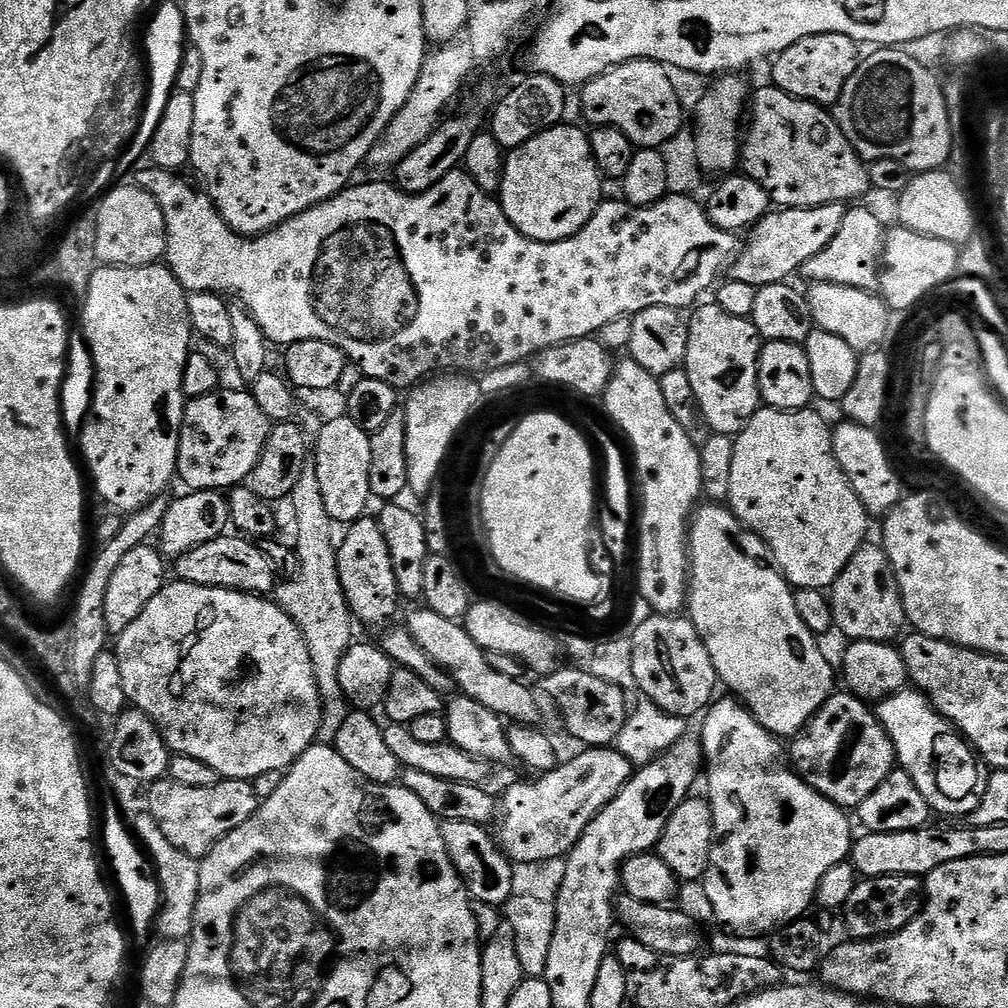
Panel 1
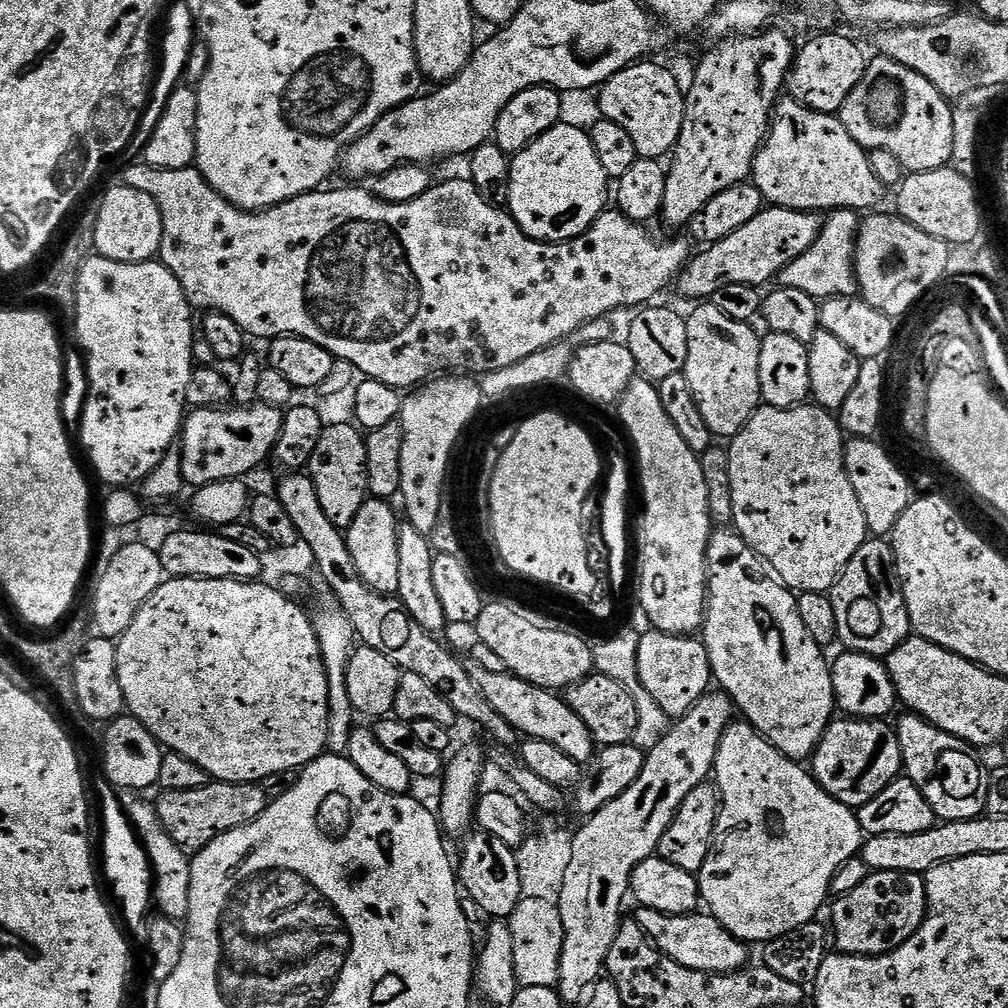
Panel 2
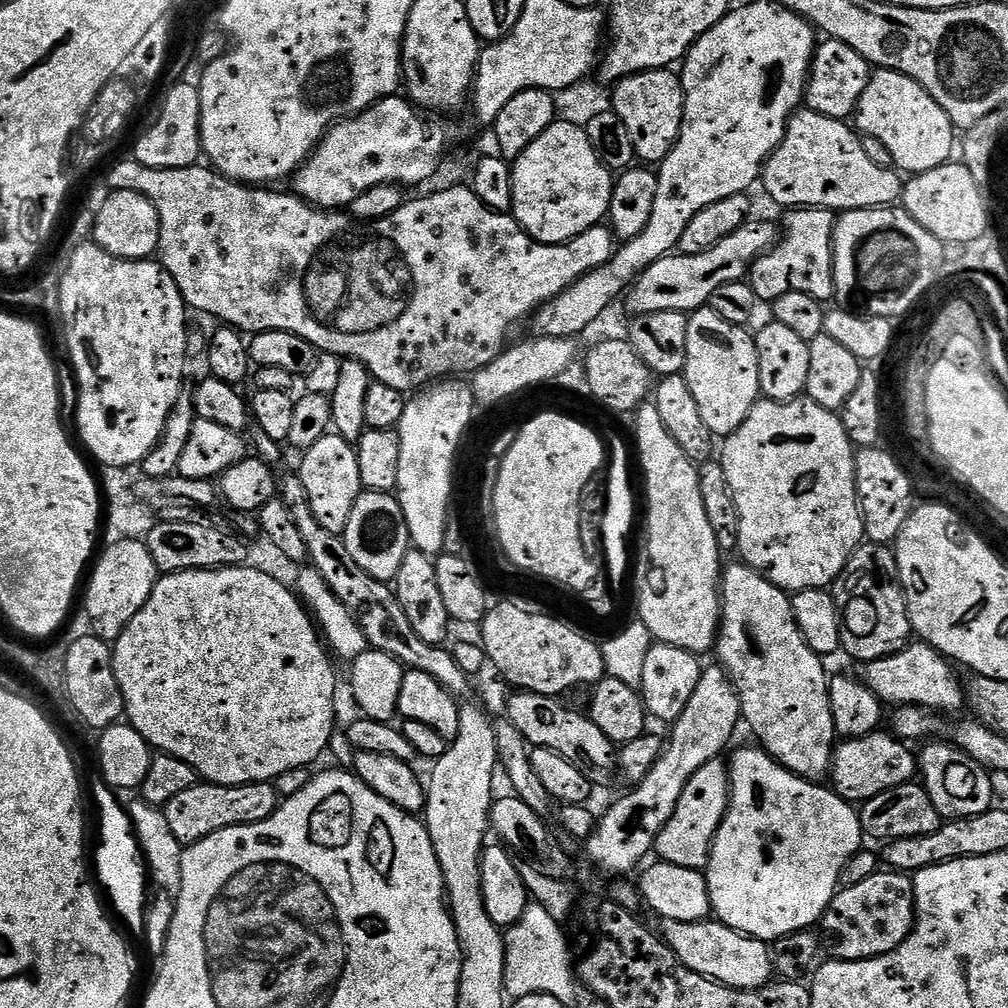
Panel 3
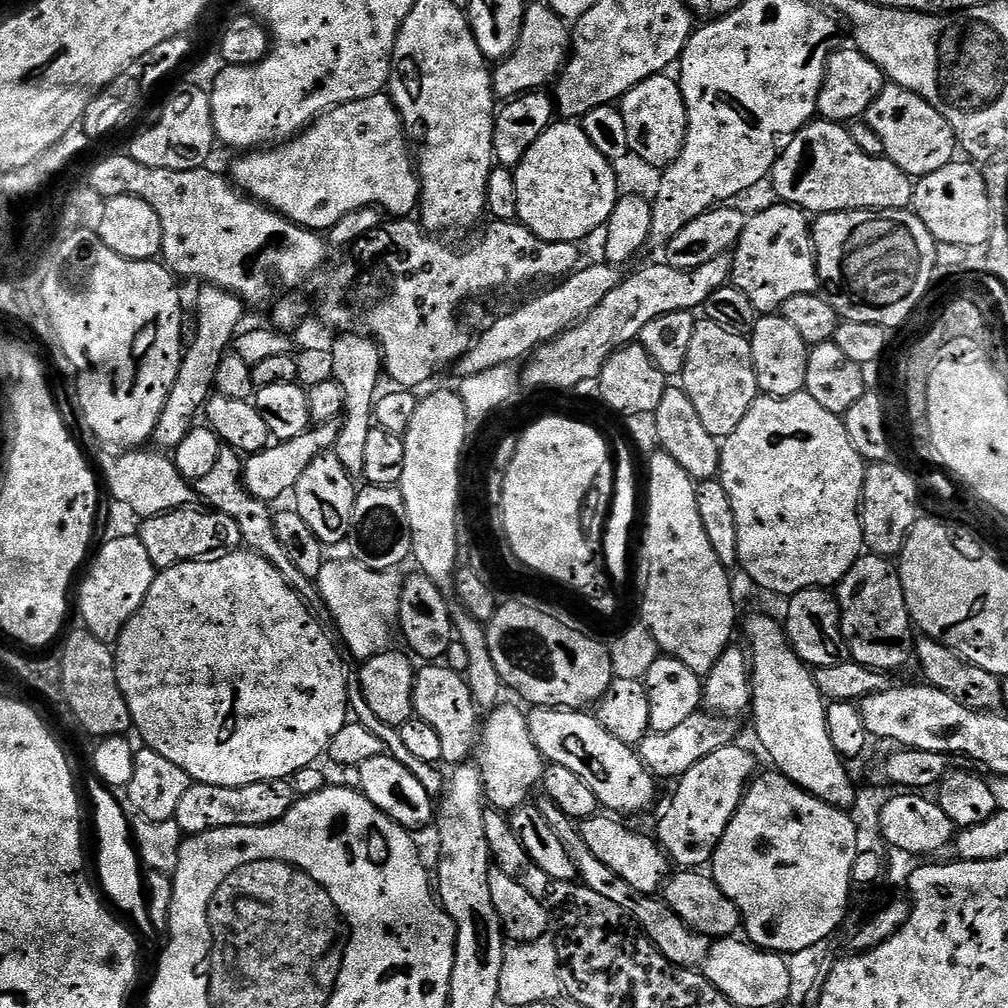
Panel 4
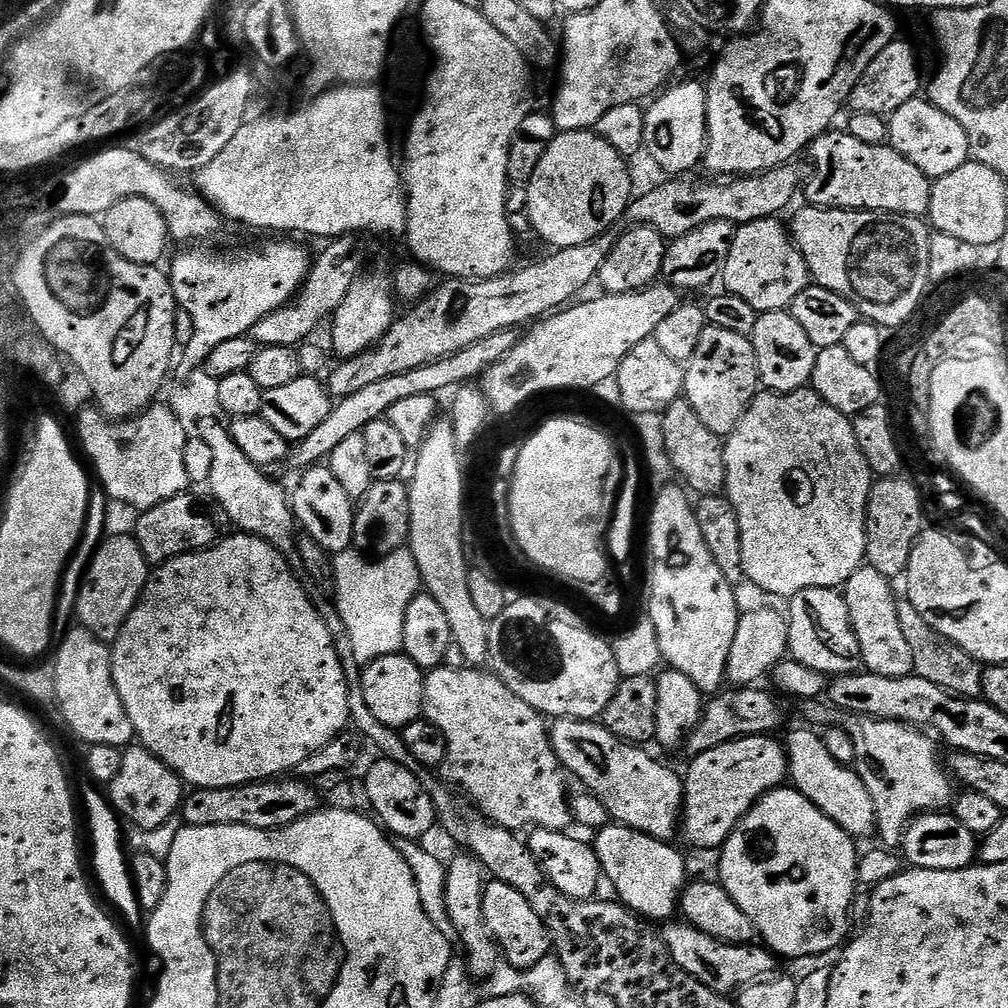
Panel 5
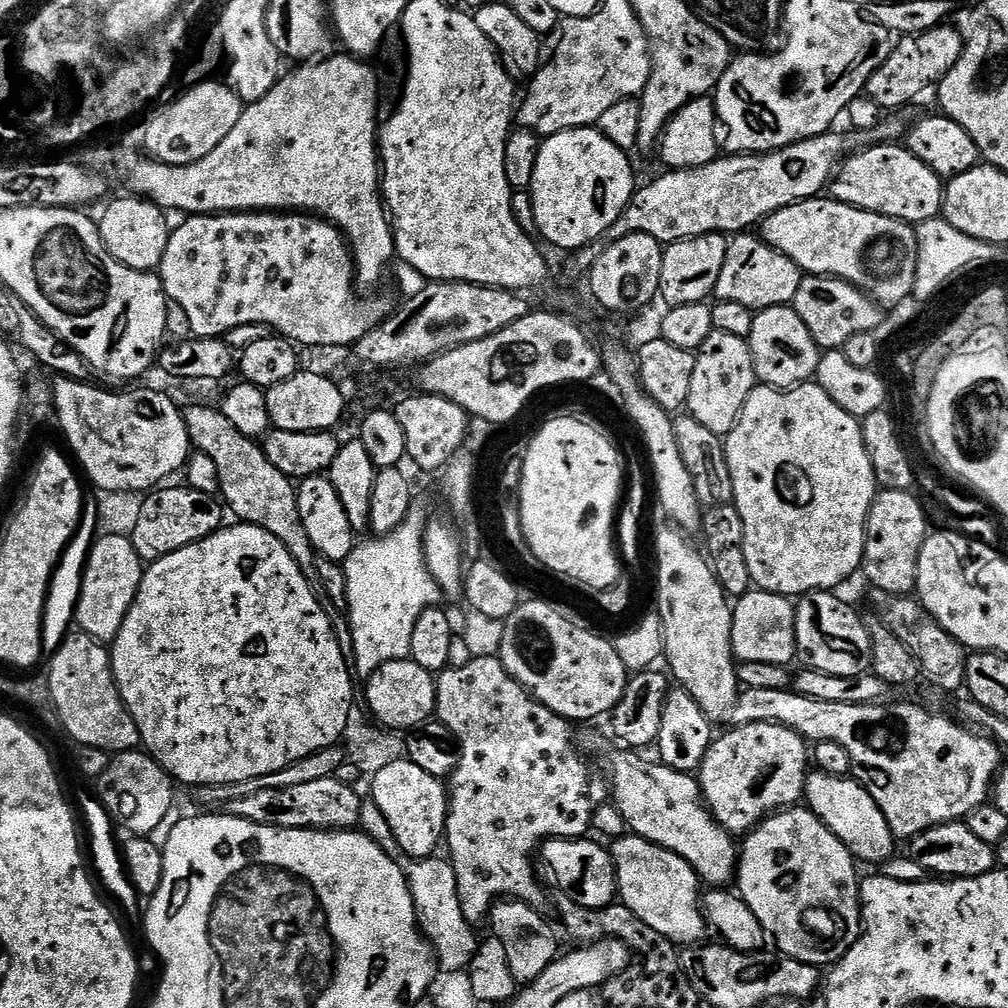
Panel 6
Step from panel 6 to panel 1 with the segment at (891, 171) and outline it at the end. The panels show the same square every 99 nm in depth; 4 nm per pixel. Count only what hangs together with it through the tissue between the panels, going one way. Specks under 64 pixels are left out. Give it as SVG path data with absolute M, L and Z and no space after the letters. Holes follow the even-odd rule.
M767 86L768 88L755 89L754 95L750 100L750 120L752 116L752 125L747 125L746 135L742 140L742 168L747 175L758 181L762 187L768 192L768 197L772 199L773 205L780 208L813 208L814 206L822 206L823 204L844 204L845 202L856 202L864 191L869 191L868 168L865 161L861 160L860 155L853 150L850 142L842 134L842 130L836 124L835 115L831 111L825 110L819 104L812 104L809 100L799 100L796 96L786 94L775 86Z

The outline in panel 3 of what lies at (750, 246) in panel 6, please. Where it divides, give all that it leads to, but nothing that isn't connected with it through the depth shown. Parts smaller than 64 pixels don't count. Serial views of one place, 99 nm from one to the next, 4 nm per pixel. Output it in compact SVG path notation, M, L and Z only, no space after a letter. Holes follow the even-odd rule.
M798 208L787 213L782 224L782 235L774 247L762 254L752 264L750 283L757 301L771 302L782 294L797 292L810 294L821 302L831 301L836 295L834 286L834 254L832 231L836 228L836 216L831 208Z

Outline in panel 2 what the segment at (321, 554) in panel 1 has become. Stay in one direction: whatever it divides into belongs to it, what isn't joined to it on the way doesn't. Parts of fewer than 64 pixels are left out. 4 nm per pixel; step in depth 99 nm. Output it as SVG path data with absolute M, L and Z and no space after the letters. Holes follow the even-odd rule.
M325 586L320 590L320 597L316 600L316 609L311 609L310 619L320 643L324 668L327 670L328 722L325 747L331 755L345 755L349 746L349 734L354 727L352 720L356 718L350 702L349 690L346 689L346 670L358 639L342 606L339 605L338 598Z

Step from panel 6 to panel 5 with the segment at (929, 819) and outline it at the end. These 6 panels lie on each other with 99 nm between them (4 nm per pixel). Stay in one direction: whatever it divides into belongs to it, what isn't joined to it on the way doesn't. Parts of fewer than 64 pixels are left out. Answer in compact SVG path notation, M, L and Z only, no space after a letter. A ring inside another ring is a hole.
M756 686L733 687L731 690L713 695L704 705L704 713L700 716L698 726L688 735L686 748L689 748L689 753L699 754L706 750L714 750L714 746L724 744L727 740L741 740L743 736L775 733L775 728L780 724L780 704L771 691L768 693L759 692L760 690ZM851 714L843 719L842 727L854 742L854 771L870 790L874 802L879 843L889 850L899 849L913 818L925 812L939 812L953 803L954 784L942 763L942 752L940 756L937 741L927 731L913 725Z

